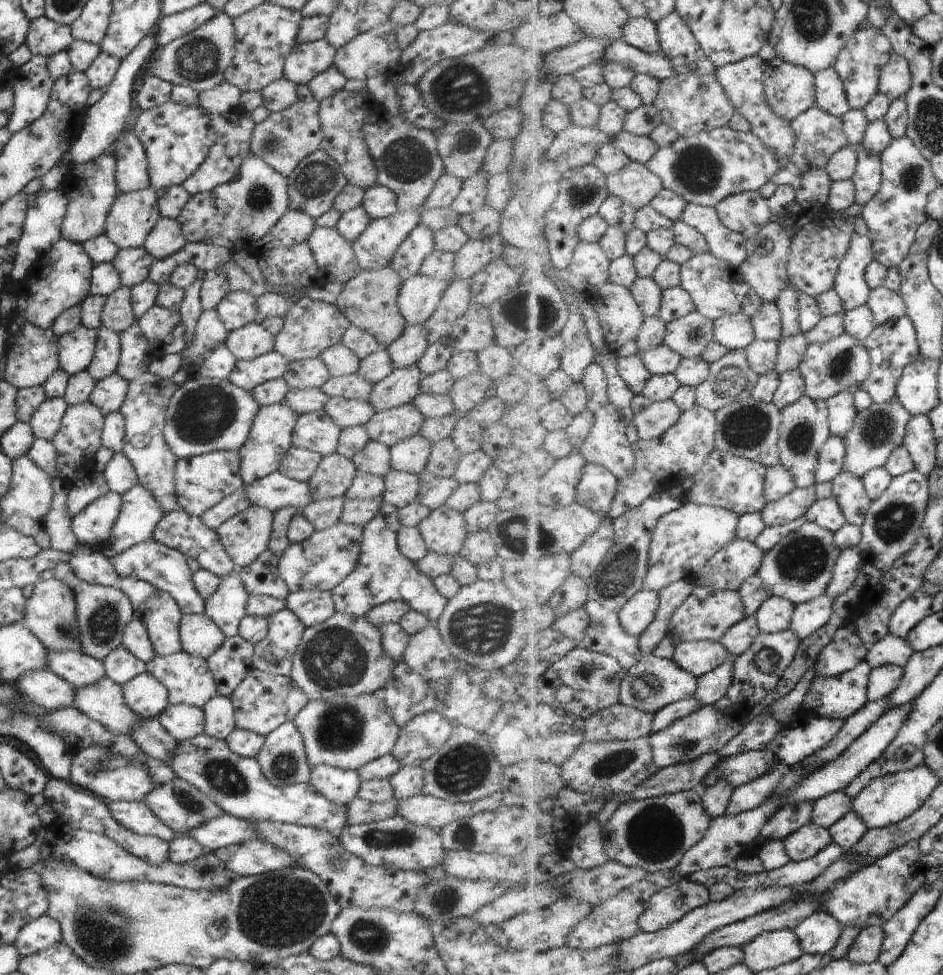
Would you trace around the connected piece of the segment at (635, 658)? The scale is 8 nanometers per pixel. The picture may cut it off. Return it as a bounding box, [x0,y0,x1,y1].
[579,491,684,672]

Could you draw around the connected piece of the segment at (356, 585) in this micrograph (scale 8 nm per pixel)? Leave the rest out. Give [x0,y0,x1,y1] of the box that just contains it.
[331,500,449,623]

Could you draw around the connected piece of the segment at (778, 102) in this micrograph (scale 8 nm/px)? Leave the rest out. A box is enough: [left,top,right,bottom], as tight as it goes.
[765,59,817,121]

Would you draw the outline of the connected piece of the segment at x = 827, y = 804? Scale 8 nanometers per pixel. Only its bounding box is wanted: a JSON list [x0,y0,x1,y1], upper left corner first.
[813,791,854,829]

